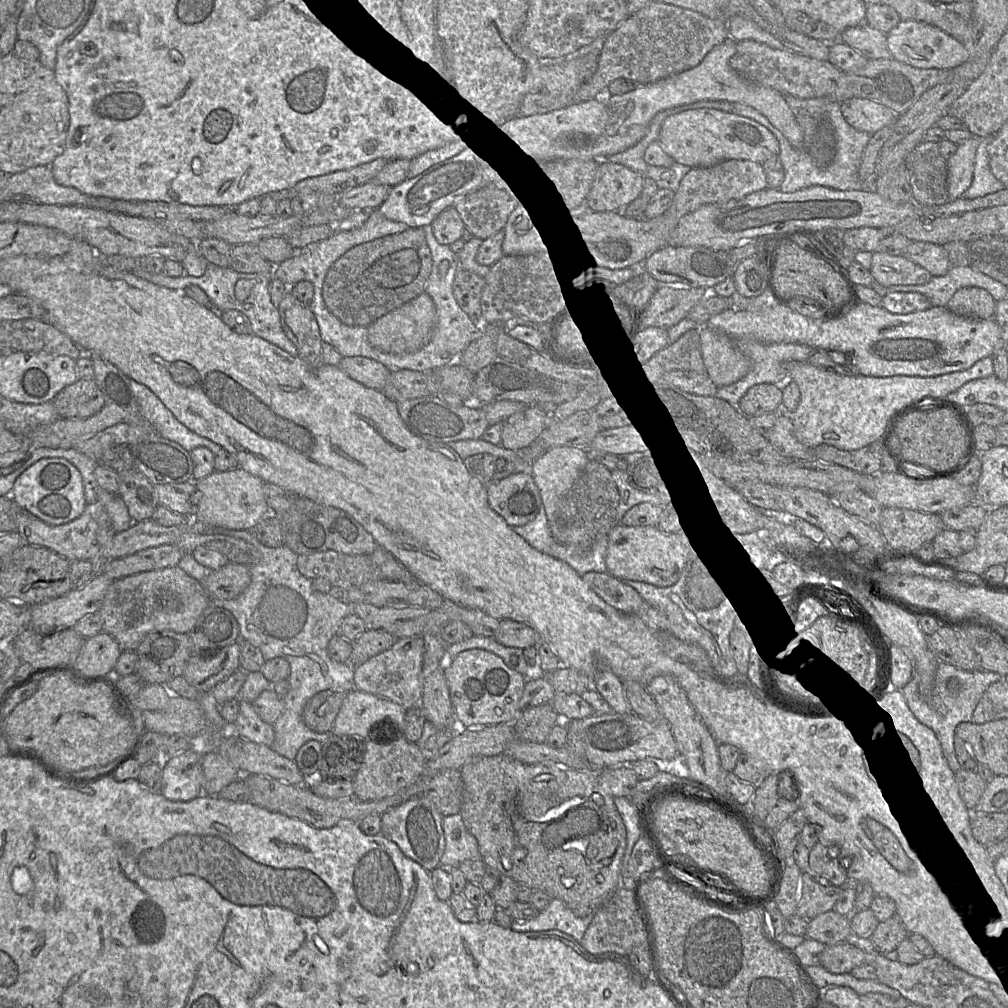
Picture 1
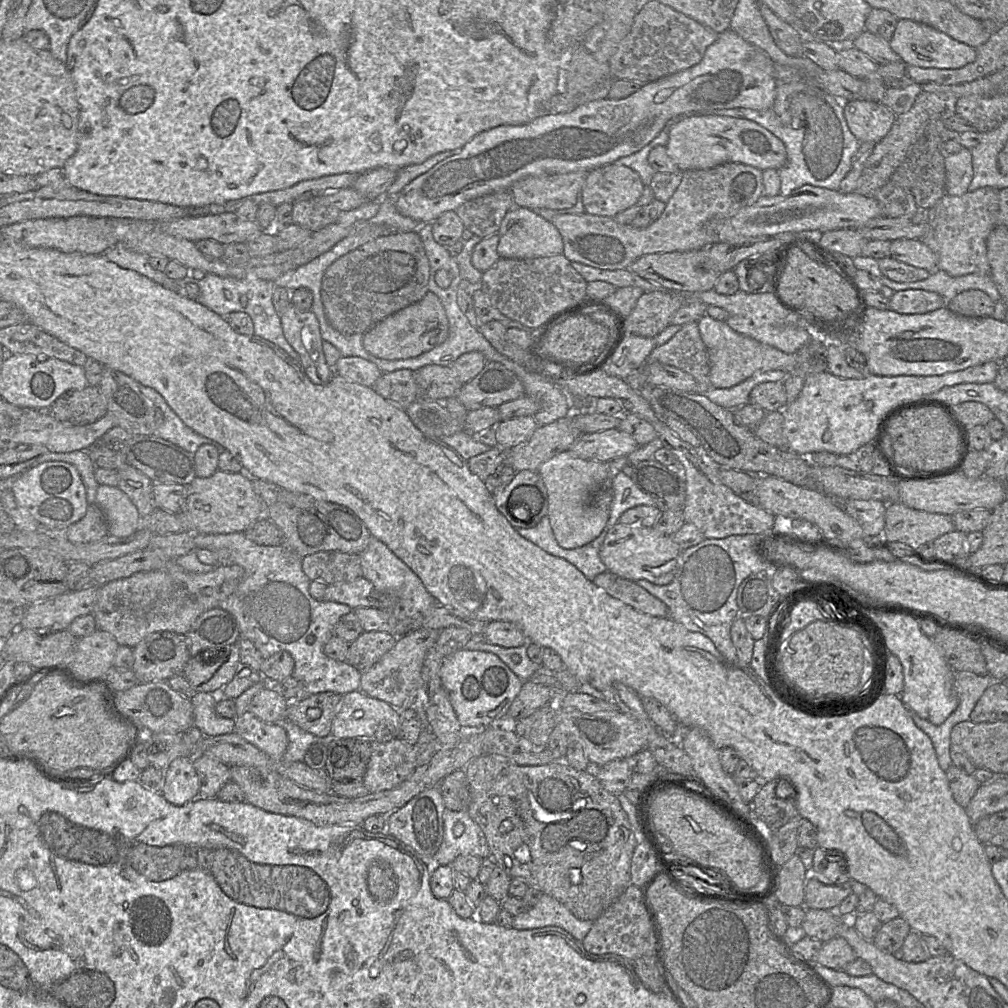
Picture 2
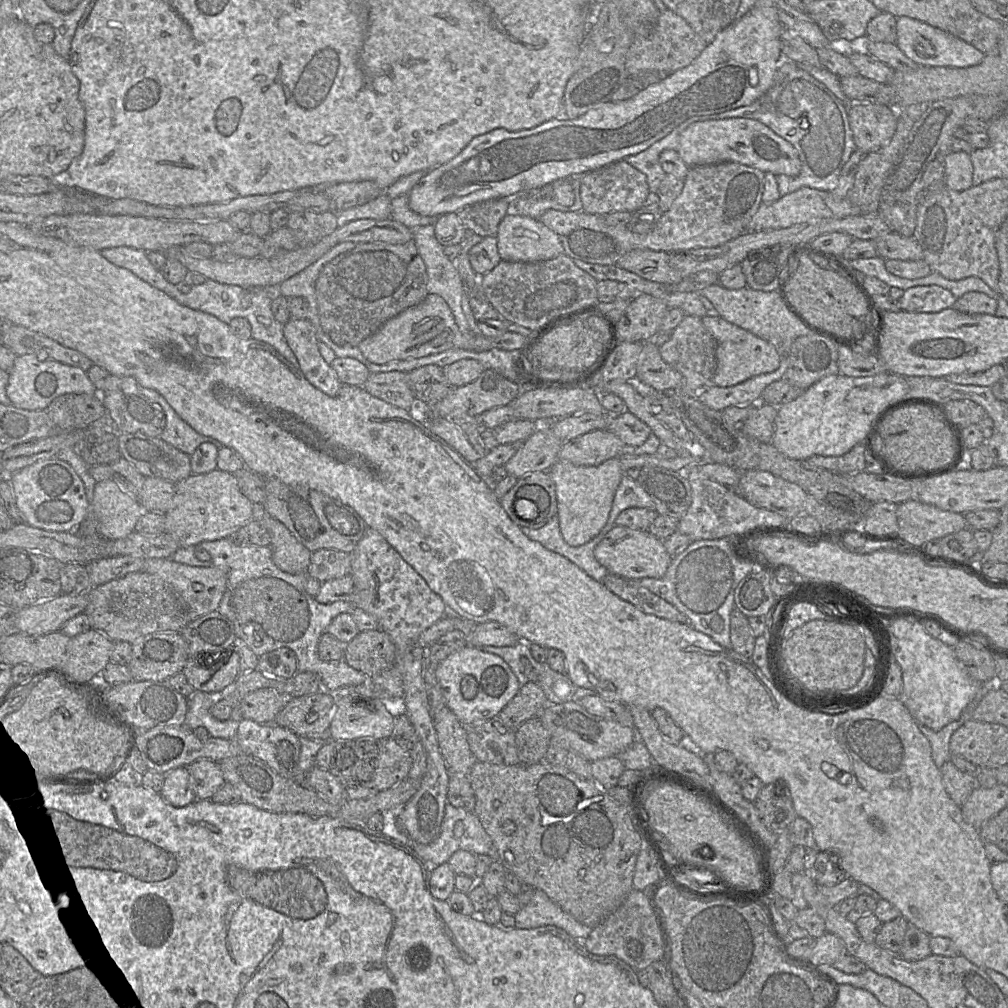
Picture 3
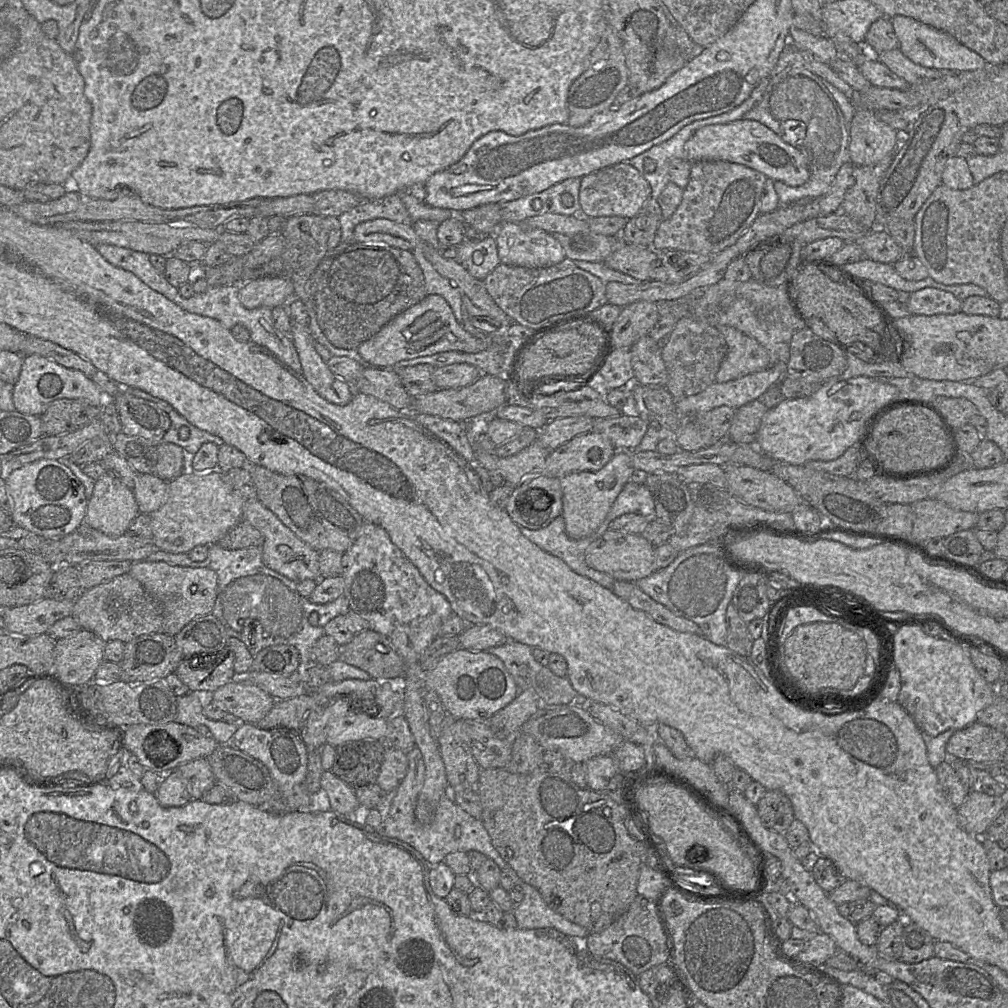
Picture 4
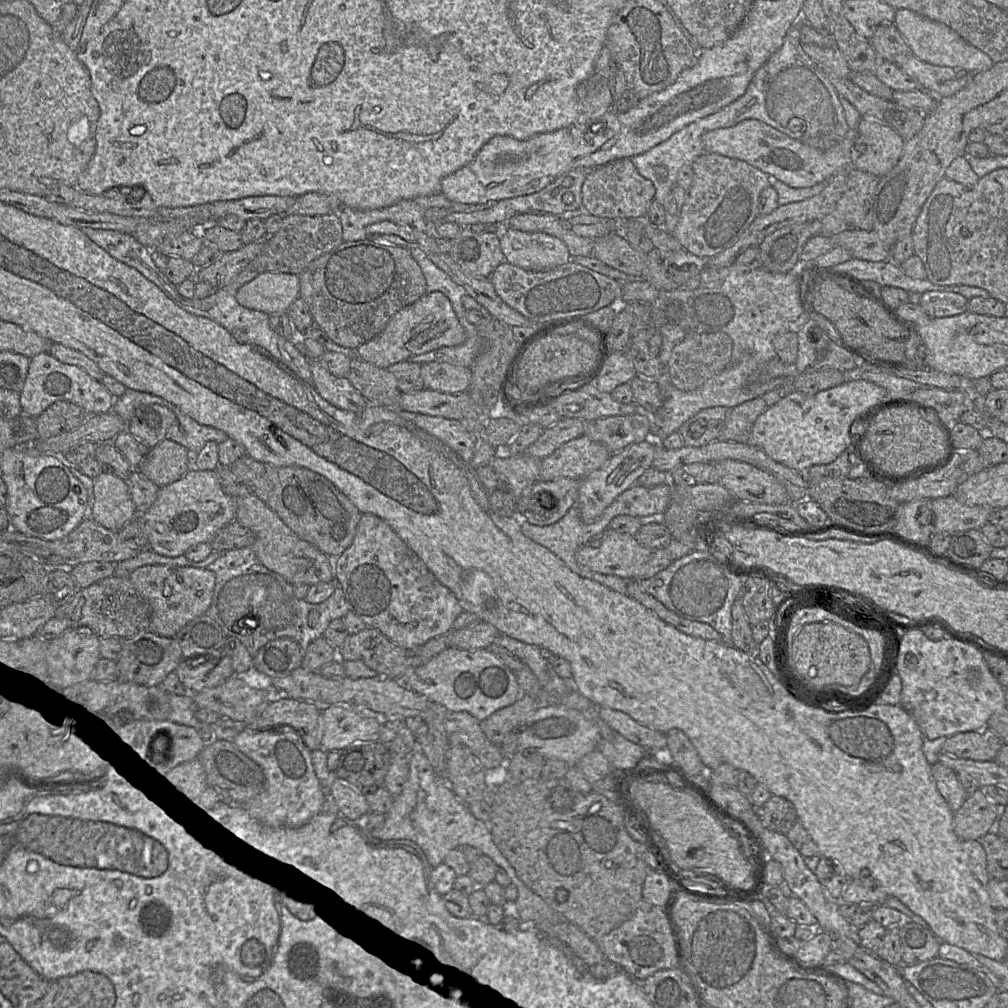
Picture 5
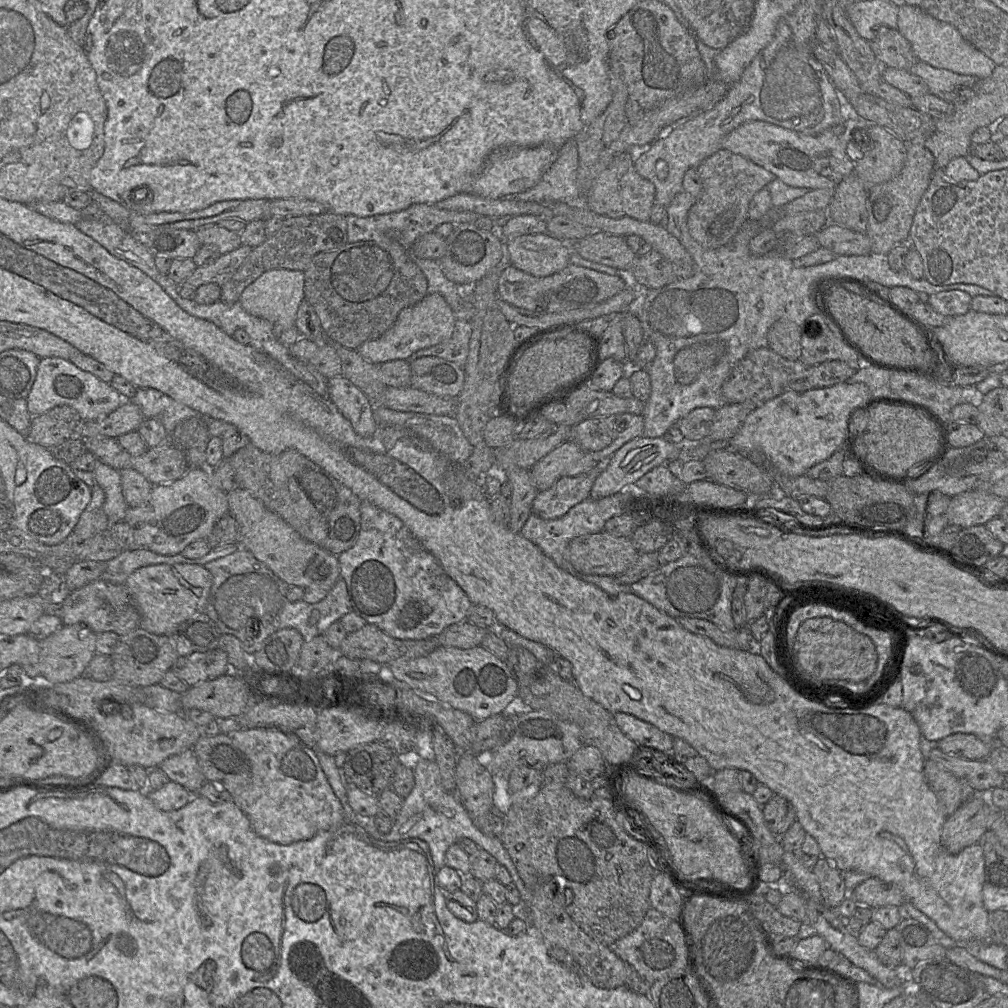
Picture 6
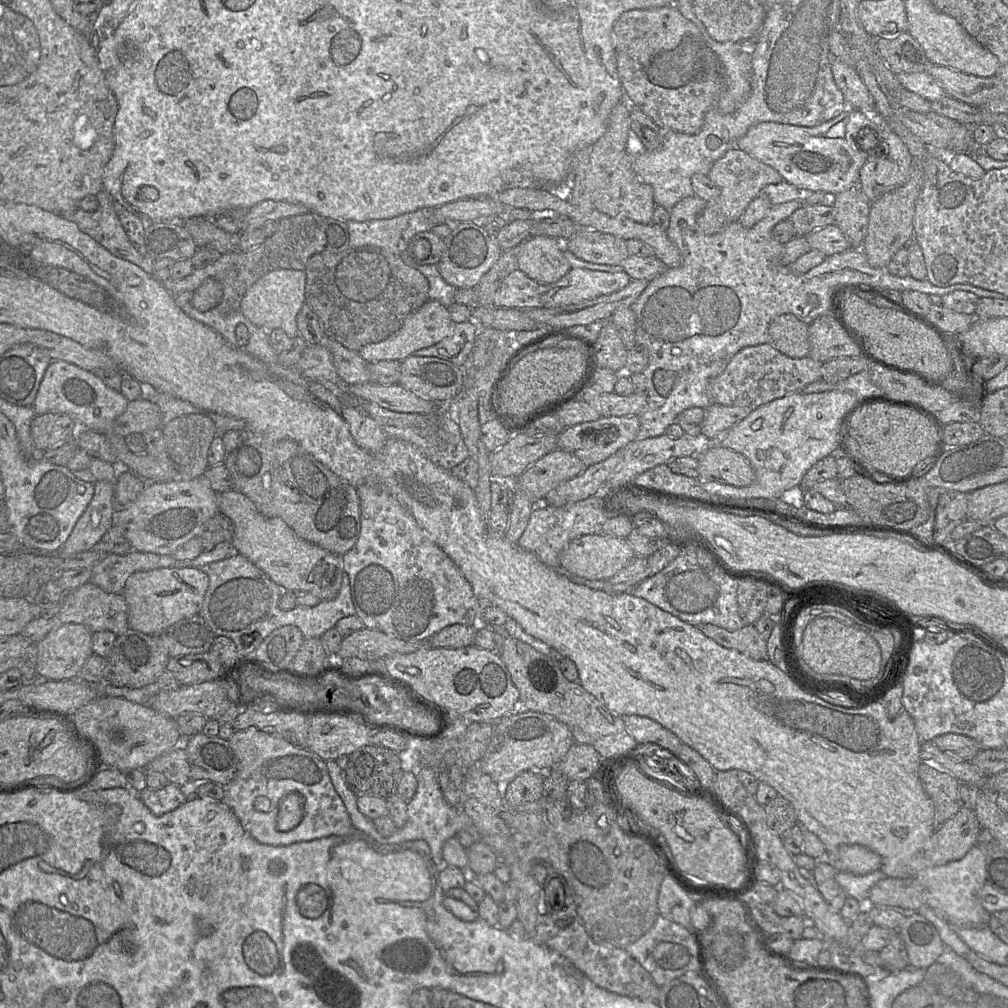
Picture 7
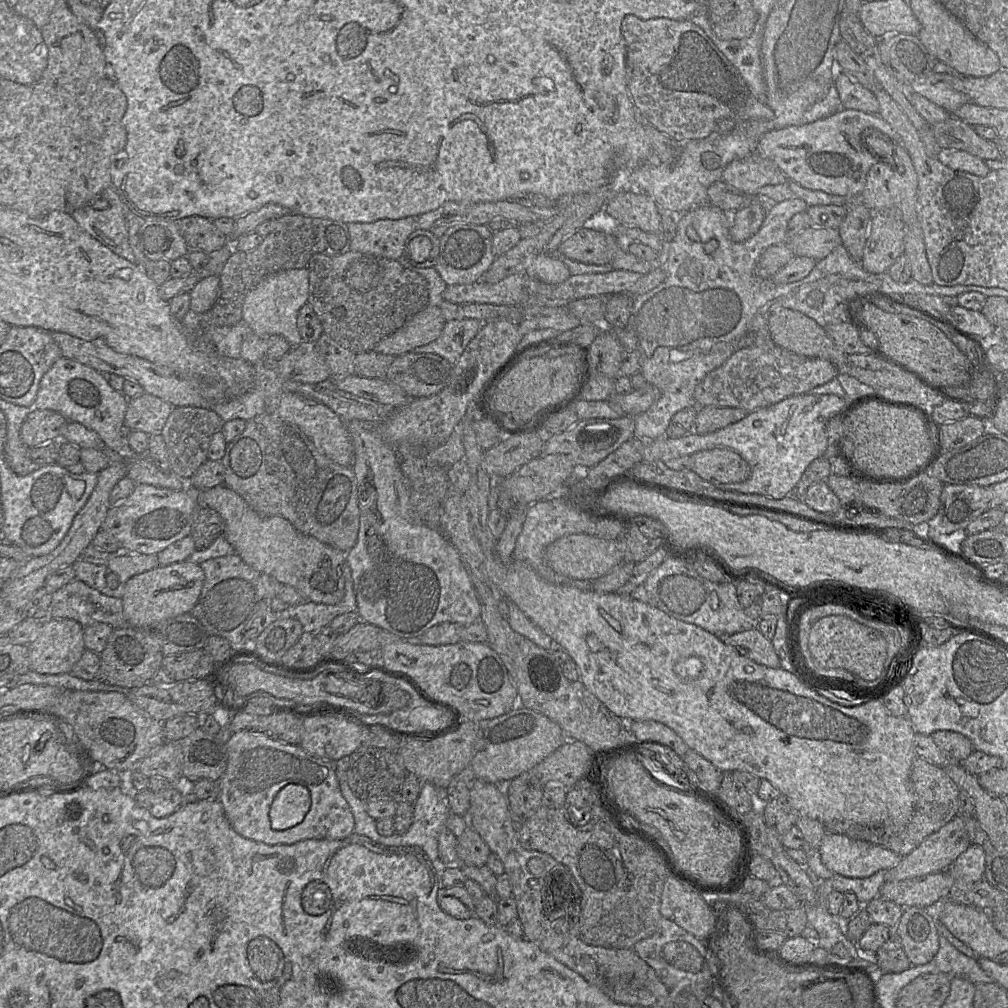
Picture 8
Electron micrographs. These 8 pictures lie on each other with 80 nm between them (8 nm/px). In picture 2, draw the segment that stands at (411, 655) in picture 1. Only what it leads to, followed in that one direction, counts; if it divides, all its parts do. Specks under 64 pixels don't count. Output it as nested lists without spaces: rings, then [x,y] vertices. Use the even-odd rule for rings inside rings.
[[[420,628],[397,638],[394,647],[366,671],[361,672],[359,690],[383,700],[396,709],[413,706],[416,690],[422,685],[422,666],[427,653],[434,647],[440,630]]]

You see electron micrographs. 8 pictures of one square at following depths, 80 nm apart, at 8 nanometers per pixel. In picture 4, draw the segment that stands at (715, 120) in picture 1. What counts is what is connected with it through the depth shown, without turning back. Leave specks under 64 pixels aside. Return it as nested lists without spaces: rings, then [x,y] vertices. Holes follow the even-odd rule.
[[[743,119],[701,127],[687,142],[686,151],[690,162],[723,160],[738,163],[789,186],[804,184],[810,175],[806,158],[801,151],[756,120]]]

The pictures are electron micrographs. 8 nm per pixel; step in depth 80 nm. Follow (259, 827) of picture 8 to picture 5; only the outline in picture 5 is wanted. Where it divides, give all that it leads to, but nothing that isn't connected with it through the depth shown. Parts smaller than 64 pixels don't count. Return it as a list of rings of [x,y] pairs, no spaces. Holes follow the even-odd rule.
[[[245,727],[232,743],[263,770],[265,787],[257,796],[242,804],[270,827],[297,828],[324,810],[325,794],[315,774],[311,751],[292,727],[269,730]]]

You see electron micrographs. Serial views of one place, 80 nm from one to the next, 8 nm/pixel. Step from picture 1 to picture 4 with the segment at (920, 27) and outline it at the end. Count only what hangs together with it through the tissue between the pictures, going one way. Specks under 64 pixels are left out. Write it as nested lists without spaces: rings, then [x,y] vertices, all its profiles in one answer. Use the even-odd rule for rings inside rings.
[[[896,15],[890,19],[899,40],[898,48],[907,58],[918,65],[950,70],[979,70],[988,65],[980,54],[945,30],[934,28],[908,16]]]

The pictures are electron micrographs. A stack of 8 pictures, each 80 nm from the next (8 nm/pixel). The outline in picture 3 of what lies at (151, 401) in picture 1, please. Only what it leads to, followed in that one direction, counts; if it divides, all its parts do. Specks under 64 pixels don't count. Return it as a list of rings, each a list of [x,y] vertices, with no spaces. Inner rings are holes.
[[[140,386],[140,392],[152,402],[159,404],[163,410],[166,426],[160,434],[160,439],[190,457],[196,448],[205,442],[212,443],[218,448],[221,447],[221,444],[214,438],[203,436],[191,428],[157,391]]]

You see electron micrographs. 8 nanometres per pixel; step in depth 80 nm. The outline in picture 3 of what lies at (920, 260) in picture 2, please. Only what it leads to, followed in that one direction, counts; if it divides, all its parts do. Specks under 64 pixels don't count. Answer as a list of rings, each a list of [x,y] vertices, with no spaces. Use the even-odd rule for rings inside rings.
[[[889,232],[875,240],[878,257],[898,260],[923,259],[923,251],[917,240],[895,232]]]

